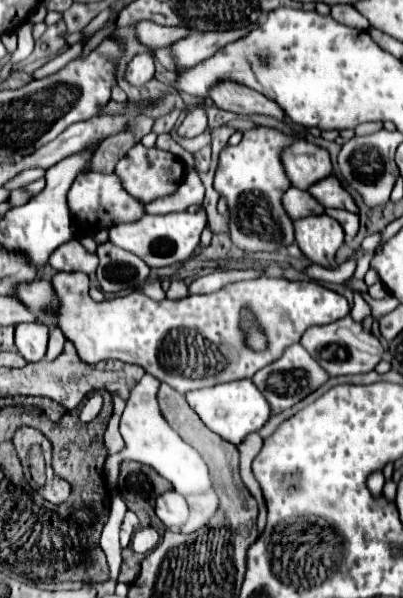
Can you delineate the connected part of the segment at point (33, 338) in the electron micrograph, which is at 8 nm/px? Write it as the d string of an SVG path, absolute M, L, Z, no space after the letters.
M40 323L16 325L16 347L26 361L42 361L48 345L48 327Z

